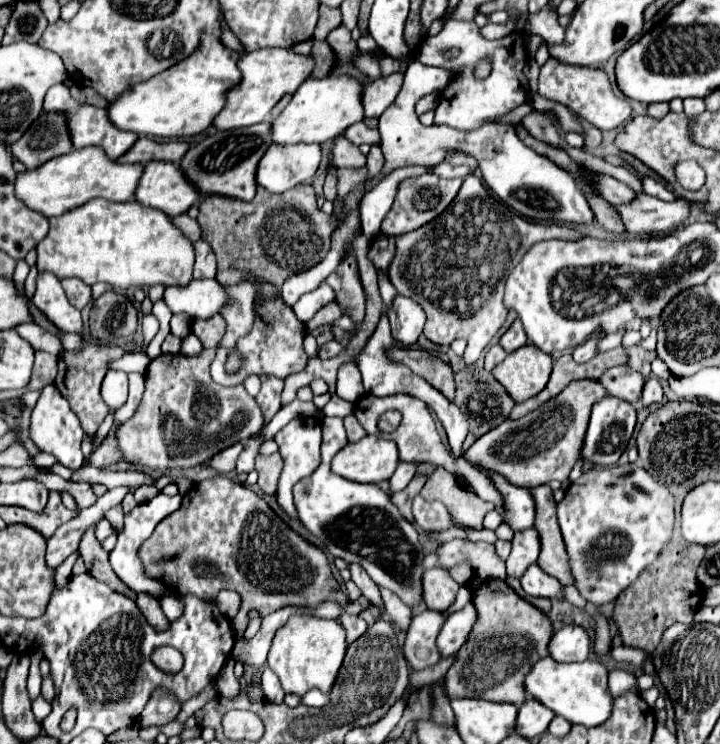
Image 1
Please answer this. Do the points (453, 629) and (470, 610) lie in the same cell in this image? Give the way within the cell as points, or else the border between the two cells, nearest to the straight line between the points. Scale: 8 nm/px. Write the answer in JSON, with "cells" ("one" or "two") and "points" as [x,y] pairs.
{"cells":"one","points":[[462,621]]}

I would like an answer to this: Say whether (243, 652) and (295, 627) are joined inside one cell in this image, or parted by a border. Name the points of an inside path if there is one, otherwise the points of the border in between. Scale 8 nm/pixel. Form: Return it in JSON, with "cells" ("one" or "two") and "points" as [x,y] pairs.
{"cells":"two","points":[[266,670],[267,655],[271,646],[272,638],[274,637],[276,630],[280,626],[283,626],[288,621],[288,618],[290,616],[309,614]]}

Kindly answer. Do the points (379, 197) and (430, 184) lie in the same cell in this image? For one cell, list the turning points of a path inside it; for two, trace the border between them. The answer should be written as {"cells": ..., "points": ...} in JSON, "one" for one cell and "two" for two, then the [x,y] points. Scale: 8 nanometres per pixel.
{"cells":"two","points":[[381,233],[382,222],[392,209],[401,185],[405,181],[418,179],[432,172]]}

